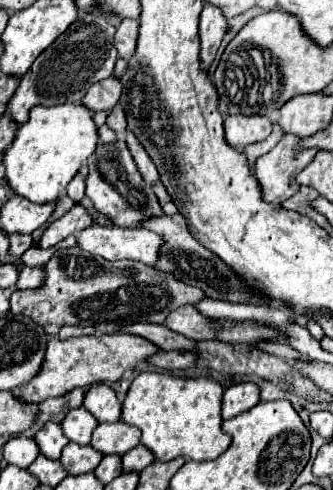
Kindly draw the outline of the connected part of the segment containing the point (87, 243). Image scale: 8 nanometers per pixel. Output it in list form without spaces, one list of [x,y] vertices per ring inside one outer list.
[[[89,226],[77,234],[79,248],[105,260],[137,260],[155,266],[163,238],[147,228]]]

